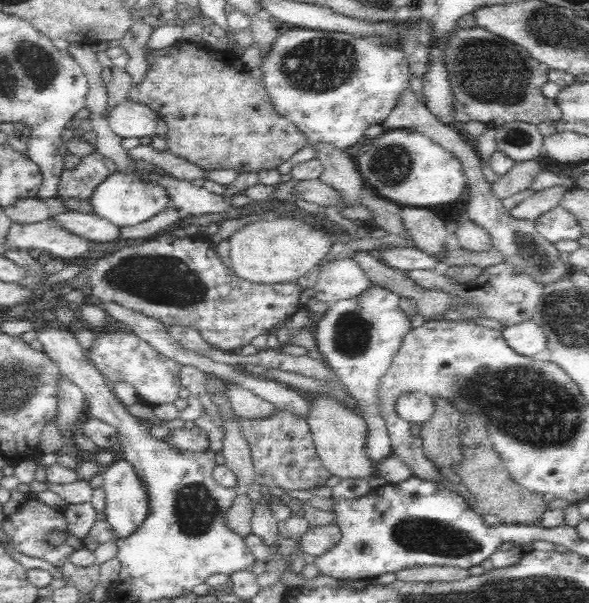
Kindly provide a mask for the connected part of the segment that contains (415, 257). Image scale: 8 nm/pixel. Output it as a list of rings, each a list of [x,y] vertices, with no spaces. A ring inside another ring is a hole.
[[[414,246],[376,249],[380,250],[382,262],[392,268],[404,271],[440,269],[440,262]]]

